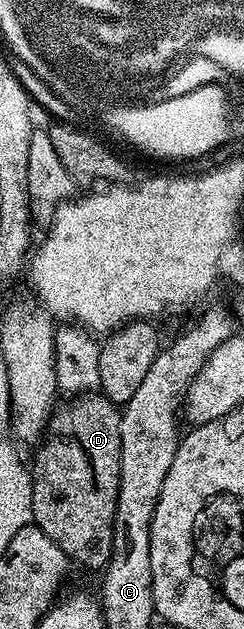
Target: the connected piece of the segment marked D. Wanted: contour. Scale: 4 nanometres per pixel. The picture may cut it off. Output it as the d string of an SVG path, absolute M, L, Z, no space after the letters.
M80 393L67 404L56 406L51 420L47 423L47 430L41 440L39 452L35 455L35 464L30 464L31 472L31 518L34 526L40 527L54 543L67 555L68 560L80 563L83 567L102 569L111 560L111 546L113 545L113 525L115 524L115 510L117 509L117 493L119 492L119 470L121 469L121 411L116 404L109 402L102 393Z

